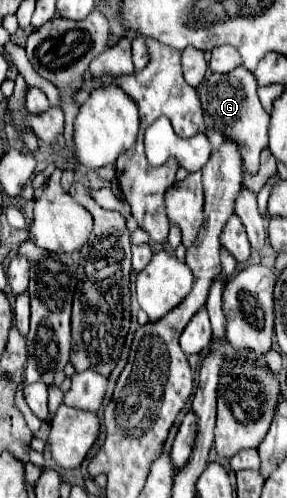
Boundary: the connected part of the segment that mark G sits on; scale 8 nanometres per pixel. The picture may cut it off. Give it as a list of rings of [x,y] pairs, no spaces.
[[[242,65],[228,75],[212,73],[200,87],[198,87],[200,103],[204,107],[204,123],[206,131],[220,131],[226,139],[236,139],[240,147],[240,155],[244,167],[250,173],[258,171],[258,157],[264,147],[268,147],[268,127],[270,127],[270,113],[262,107],[258,93],[256,93],[256,79],[254,75],[244,69]]]

